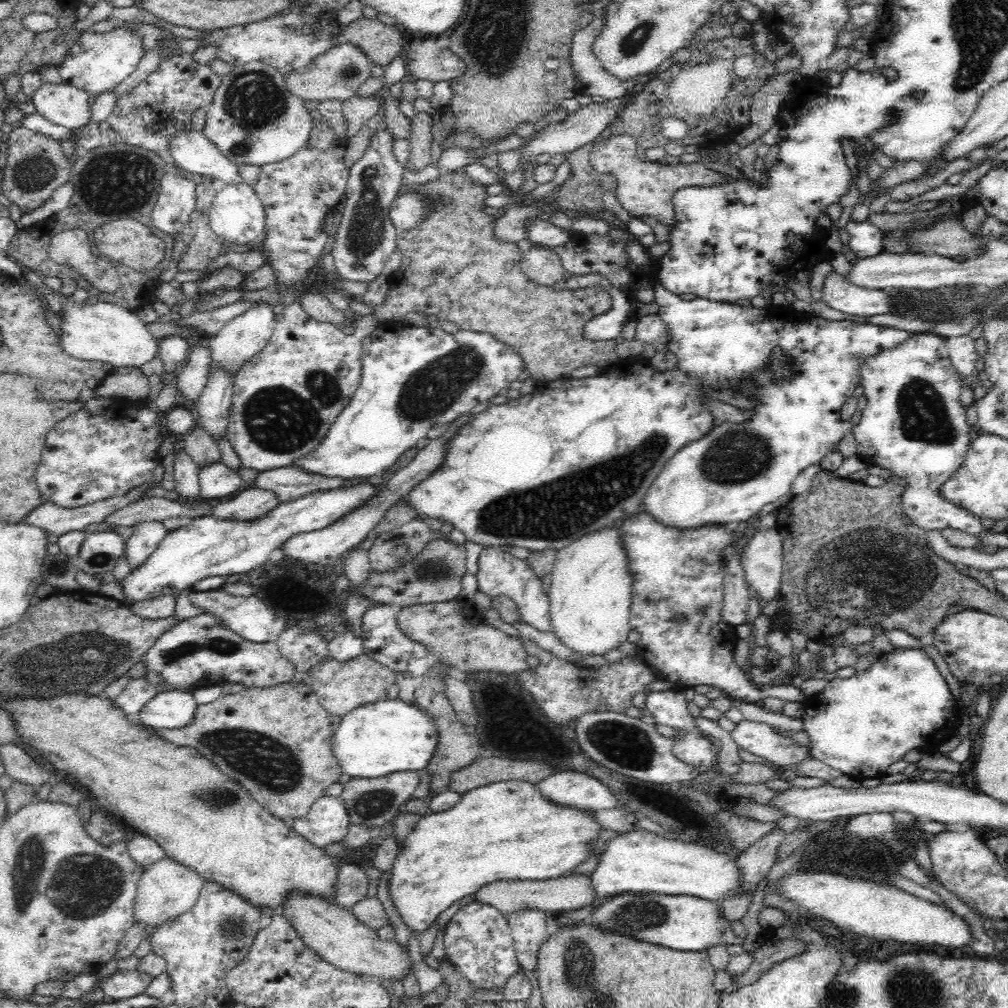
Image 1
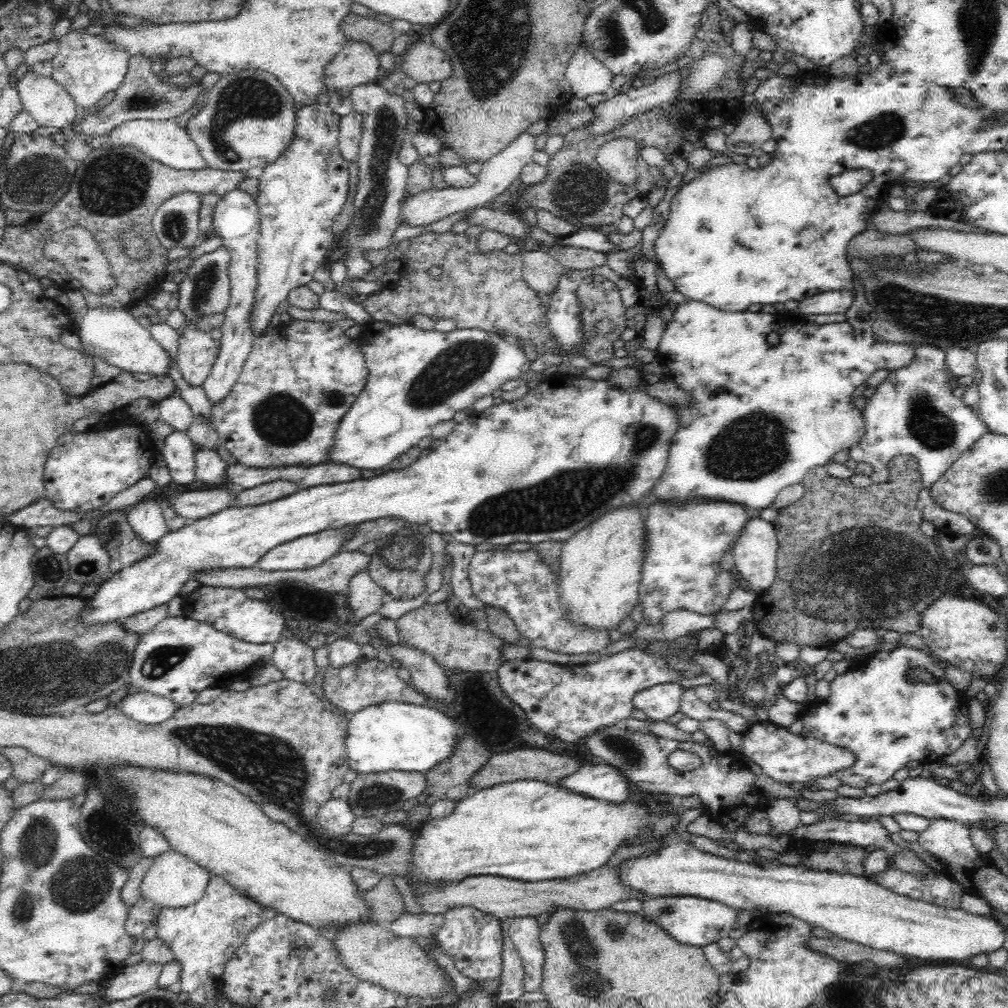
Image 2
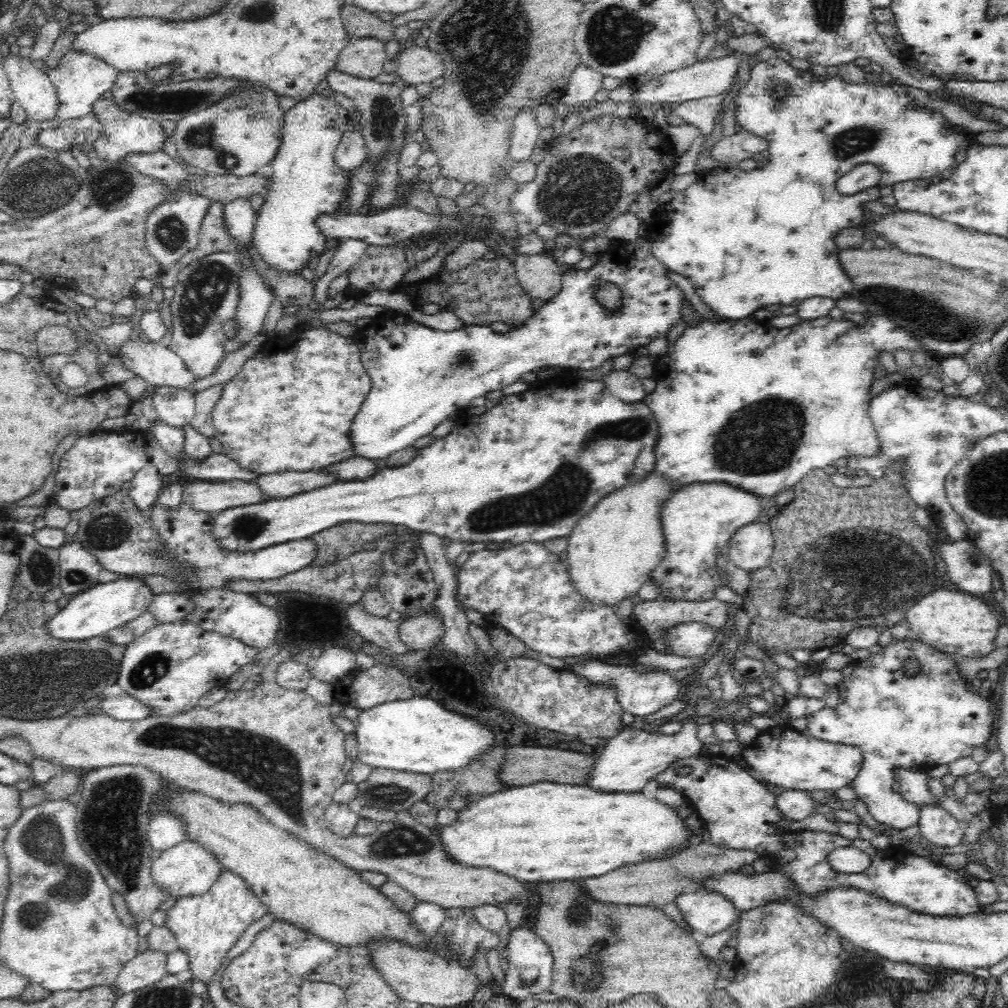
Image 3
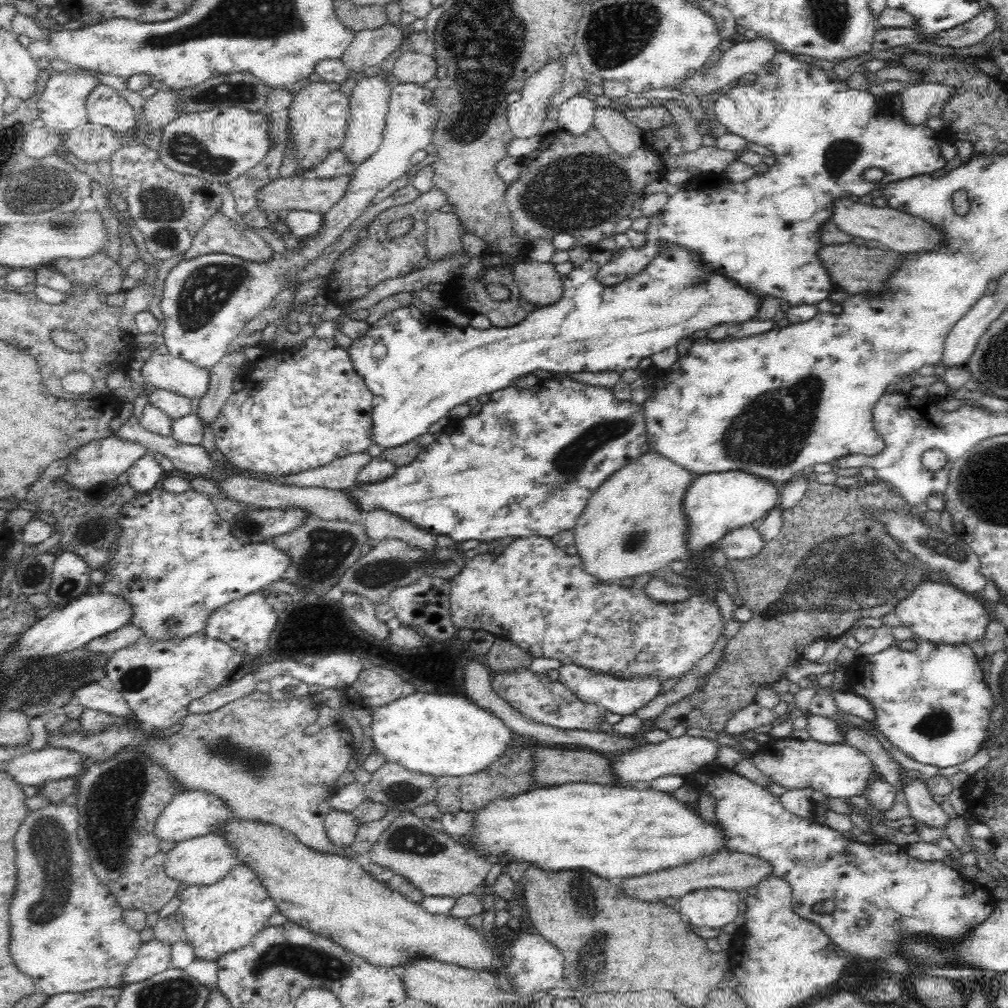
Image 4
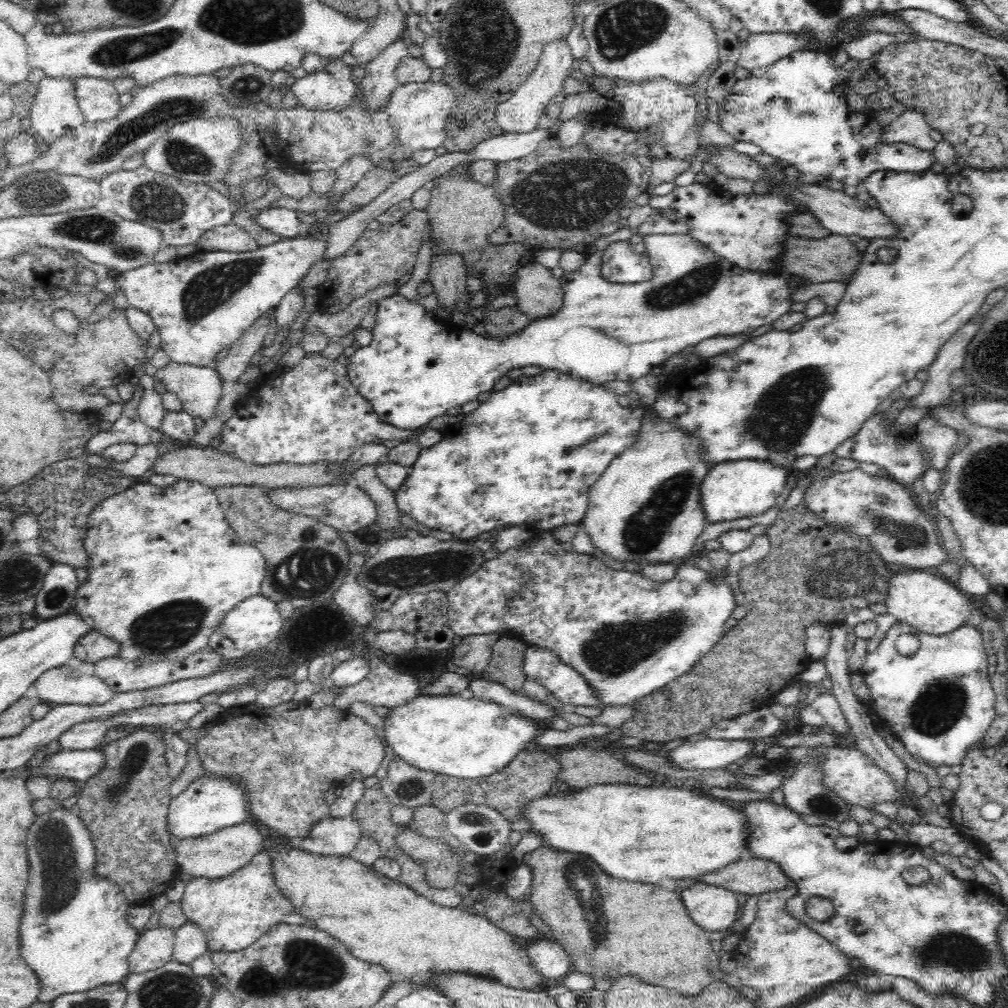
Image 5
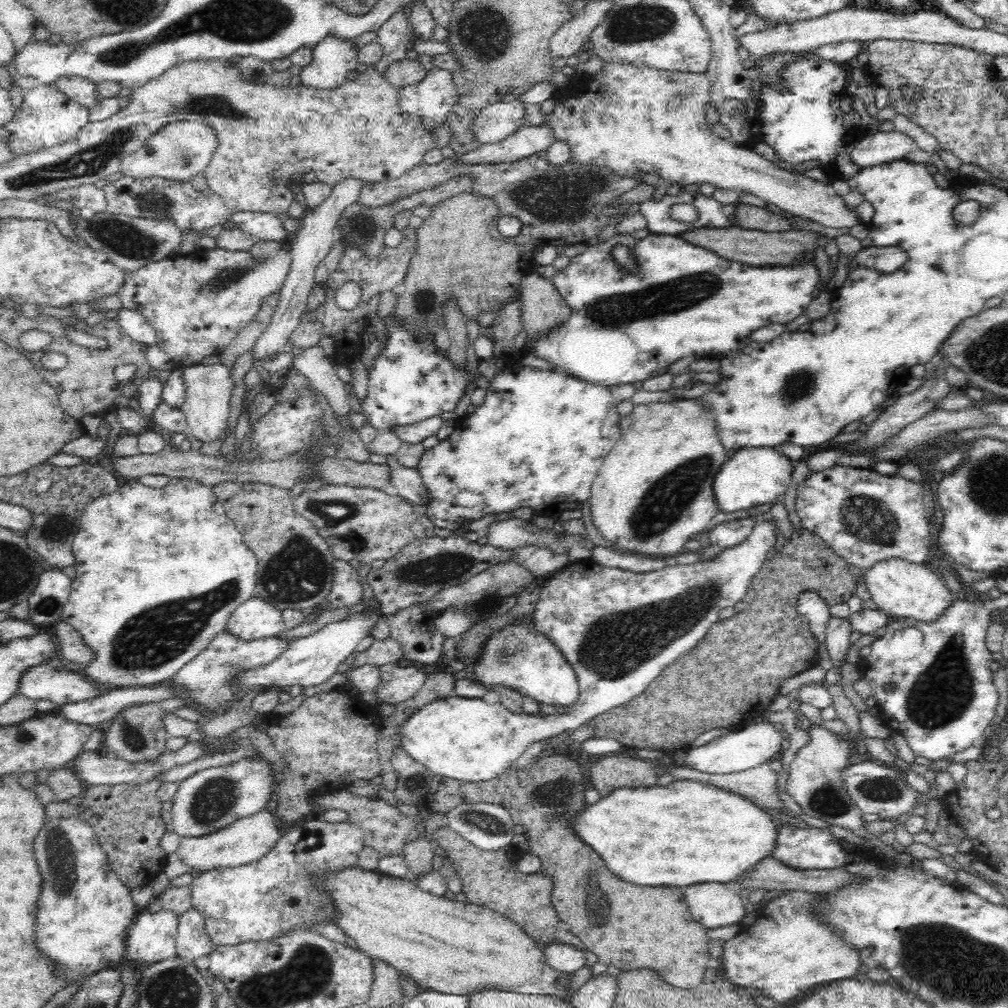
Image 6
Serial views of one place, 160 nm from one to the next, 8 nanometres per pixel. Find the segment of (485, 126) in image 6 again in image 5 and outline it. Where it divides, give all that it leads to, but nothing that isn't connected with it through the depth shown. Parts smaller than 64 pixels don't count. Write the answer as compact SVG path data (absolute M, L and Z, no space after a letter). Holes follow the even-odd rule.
M566 38L552 40L546 44L540 55L538 66L532 74L513 92L513 95L498 105L494 112L496 126L505 133L529 133L536 128L540 115L544 112L550 98L562 88L562 80L568 76L574 55Z

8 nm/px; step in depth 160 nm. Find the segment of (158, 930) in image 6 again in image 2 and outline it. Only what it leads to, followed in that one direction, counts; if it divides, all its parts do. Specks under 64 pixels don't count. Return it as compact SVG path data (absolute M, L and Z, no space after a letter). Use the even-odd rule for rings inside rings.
M145 960L125 965L116 976L105 981L105 1001L127 1000L154 989L158 984L162 967L162 964Z

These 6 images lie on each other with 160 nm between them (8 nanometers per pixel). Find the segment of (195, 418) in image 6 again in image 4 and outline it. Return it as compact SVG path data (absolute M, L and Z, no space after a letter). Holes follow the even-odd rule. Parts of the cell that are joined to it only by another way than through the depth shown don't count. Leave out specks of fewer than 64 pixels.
M169 354L150 355L141 373L147 384L164 389L187 400L204 398L210 386L210 372Z

